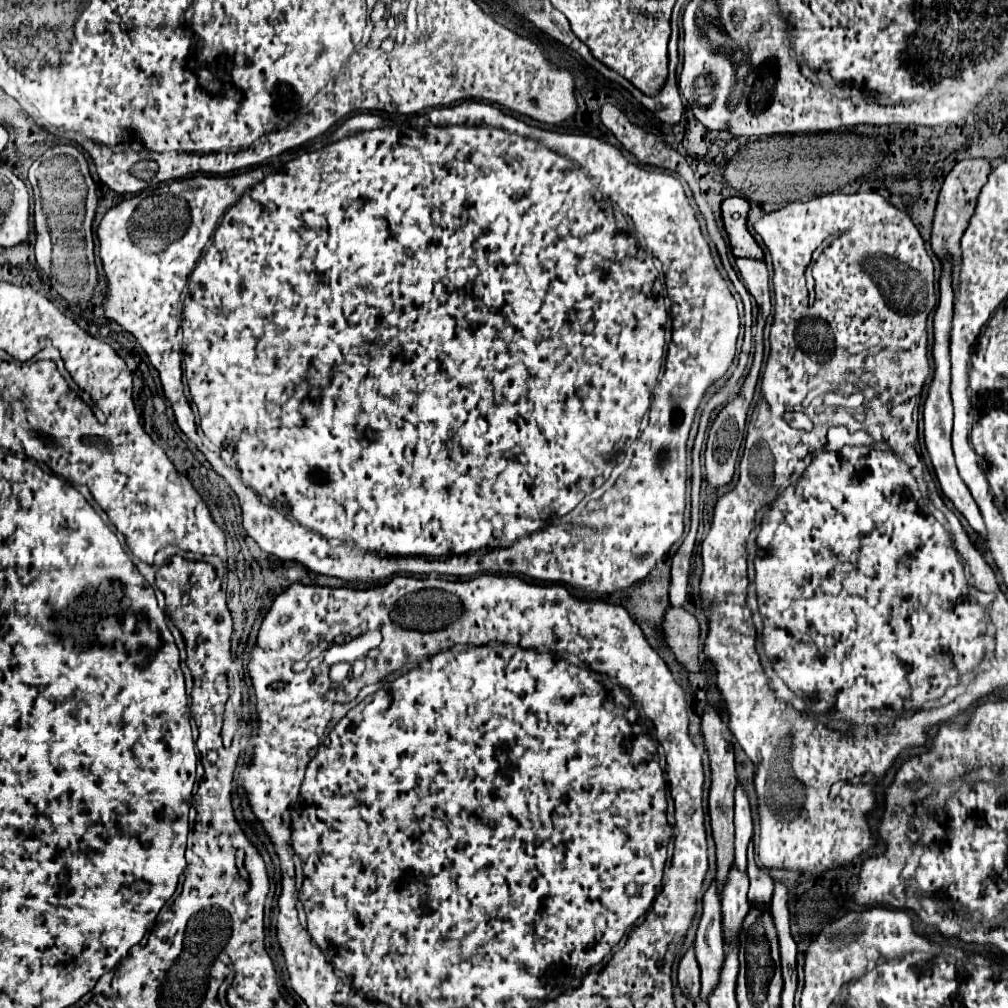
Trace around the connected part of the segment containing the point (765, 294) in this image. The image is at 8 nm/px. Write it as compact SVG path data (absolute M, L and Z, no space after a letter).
M737 258L737 268L745 280L747 290L753 294L753 298L757 302L761 302L761 306L765 306L765 312L771 312L771 300L769 300L769 274L767 274L767 266L763 260L755 260L755 258Z

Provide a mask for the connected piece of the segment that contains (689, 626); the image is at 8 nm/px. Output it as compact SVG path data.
M669 606L665 610L663 636L667 646L673 650L677 662L685 666L687 672L699 672L699 622L685 608Z

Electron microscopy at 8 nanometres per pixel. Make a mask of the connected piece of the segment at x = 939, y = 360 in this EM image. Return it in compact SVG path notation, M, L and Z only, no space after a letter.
M943 266L943 274L941 274L941 296L939 296L939 306L935 310L935 344L933 344L933 360L935 360L935 378L931 382L929 388L929 396L925 402L925 410L923 410L923 422L925 422L925 444L937 474L937 480L941 484L943 494L953 502L953 506L965 516L965 520L969 522L969 526L983 538L987 538L987 528L983 524L983 516L969 492L969 488L963 484L957 466L955 466L955 458L953 458L953 450L951 450L951 428L953 428L953 404L951 404L951 394L949 394L949 386L951 386L951 360L949 360L949 334L951 334L951 316L953 316L953 294L951 294L951 278L949 278L949 266Z

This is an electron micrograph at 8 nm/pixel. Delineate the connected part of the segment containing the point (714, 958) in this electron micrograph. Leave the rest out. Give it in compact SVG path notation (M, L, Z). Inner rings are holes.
M717 882L709 886L703 896L703 914L697 928L695 958L701 968L701 998L711 996L715 980L719 980L719 968L723 966L723 926L721 926L721 900Z

